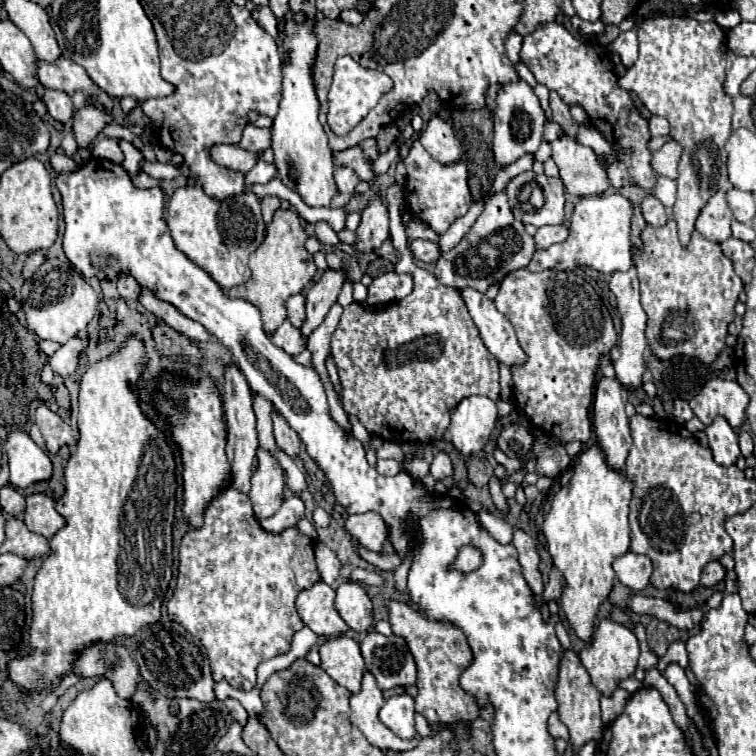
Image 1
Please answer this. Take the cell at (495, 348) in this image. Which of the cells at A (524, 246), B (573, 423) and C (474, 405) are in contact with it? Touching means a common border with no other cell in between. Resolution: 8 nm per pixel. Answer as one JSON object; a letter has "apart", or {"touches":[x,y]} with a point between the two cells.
{"A":{"touches":[471,288]},"B":{"touches":[515,334]},"C":"apart"}

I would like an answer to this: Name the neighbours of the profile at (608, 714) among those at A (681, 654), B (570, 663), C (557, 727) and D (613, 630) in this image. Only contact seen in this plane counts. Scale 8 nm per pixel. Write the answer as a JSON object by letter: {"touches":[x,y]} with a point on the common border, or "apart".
{"A":"apart","B":{"touches":[600,711]},"C":"apart","D":{"touches":[611,693]}}

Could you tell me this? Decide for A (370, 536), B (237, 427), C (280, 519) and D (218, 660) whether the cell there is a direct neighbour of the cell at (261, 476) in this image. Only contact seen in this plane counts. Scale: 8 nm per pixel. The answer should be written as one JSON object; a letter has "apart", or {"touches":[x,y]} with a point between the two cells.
{"A":"apart","B":{"touches":[255,461]},"C":{"touches":[273,513]},"D":{"touches":[251,506]}}

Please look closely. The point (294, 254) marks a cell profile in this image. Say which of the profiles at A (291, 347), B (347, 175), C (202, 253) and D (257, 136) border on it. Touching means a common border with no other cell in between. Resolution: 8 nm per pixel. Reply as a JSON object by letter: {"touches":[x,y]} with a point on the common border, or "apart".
{"A":{"touches":[278,326]},"B":"apart","C":{"touches":[249,259]},"D":"apart"}

